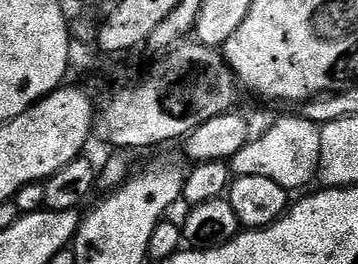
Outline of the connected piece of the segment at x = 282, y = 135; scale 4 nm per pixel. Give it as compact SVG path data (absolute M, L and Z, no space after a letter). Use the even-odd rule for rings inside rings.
M301 116L282 118L274 122L262 135L251 137L240 152L236 152L228 160L230 173L234 178L244 176L268 176L268 180L276 180L287 192L294 192L301 186L315 181L318 173L318 160L321 148L321 129Z

